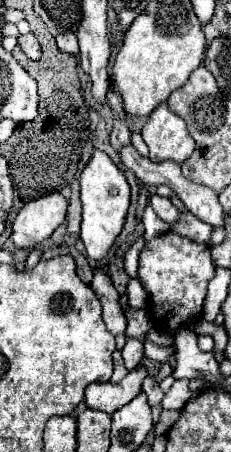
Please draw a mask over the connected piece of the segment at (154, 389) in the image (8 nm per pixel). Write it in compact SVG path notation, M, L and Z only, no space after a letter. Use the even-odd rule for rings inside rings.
M146 376L146 378L144 378L142 392L146 392L146 396L148 396L148 404L150 404L150 406L160 404L160 400L162 400L162 396L164 396L164 392L162 392L162 388L160 388L160 384L156 382L154 376Z

